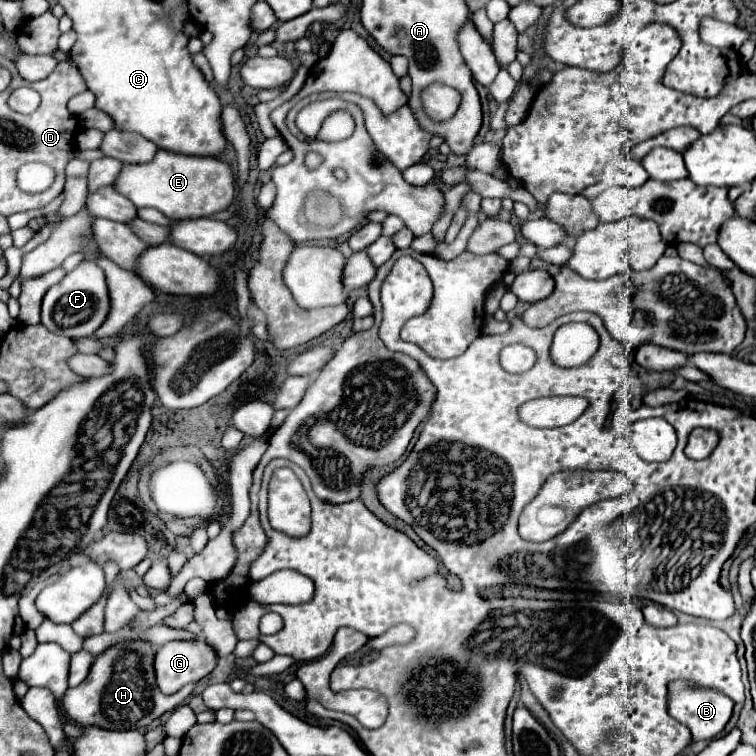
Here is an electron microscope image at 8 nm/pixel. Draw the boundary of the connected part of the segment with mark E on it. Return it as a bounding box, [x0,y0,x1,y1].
[115,150,235,220]

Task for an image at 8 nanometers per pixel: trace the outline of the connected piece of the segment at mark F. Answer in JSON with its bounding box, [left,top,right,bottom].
[41,260,109,338]

